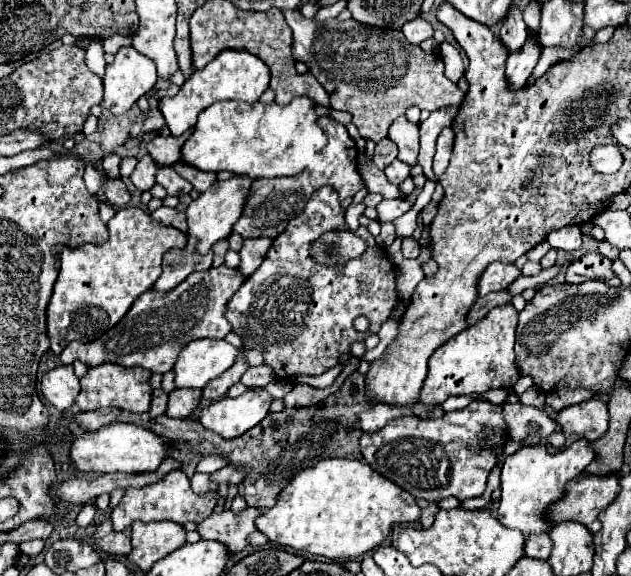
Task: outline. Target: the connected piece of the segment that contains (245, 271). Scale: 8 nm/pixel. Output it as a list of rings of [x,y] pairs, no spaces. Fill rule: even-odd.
[[[247,238],[243,242],[243,248],[239,250],[239,256],[241,256],[241,264],[239,264],[239,272],[249,278],[257,268],[259,264],[263,262],[269,246],[273,244],[273,240],[269,238]]]

